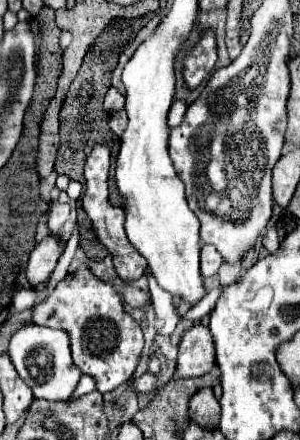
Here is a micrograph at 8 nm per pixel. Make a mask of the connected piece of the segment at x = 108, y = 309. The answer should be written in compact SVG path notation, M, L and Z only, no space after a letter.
M78 267L76 273L66 275L54 291L34 309L34 323L62 329L68 333L74 365L96 381L100 393L108 393L126 383L138 367L144 337L140 325L124 311L122 299L114 285L94 277L86 267Z

